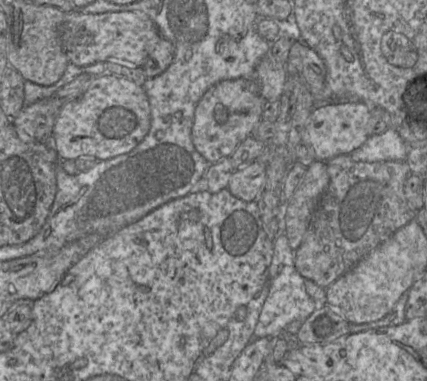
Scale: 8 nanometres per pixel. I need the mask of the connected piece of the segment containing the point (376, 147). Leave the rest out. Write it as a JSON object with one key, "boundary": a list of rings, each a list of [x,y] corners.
{"boundary":[[[389,128],[385,132],[369,136],[368,139],[349,155],[354,161],[404,161],[409,146],[396,130]]]}

